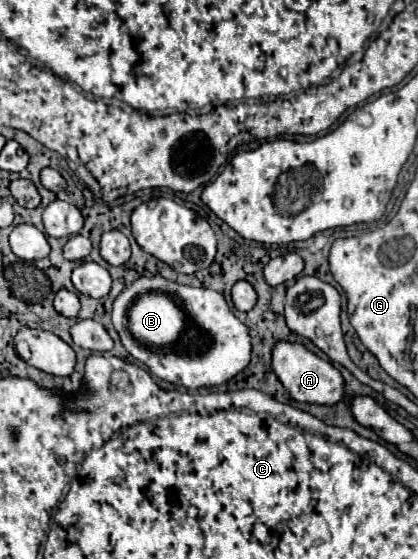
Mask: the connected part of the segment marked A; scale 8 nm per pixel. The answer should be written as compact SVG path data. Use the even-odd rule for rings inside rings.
M278 342L272 352L272 366L284 388L290 392L290 396L298 402L310 402L310 404L336 404L344 396L344 380L340 372L326 360L318 358L310 350L306 350L300 344L290 342Z

